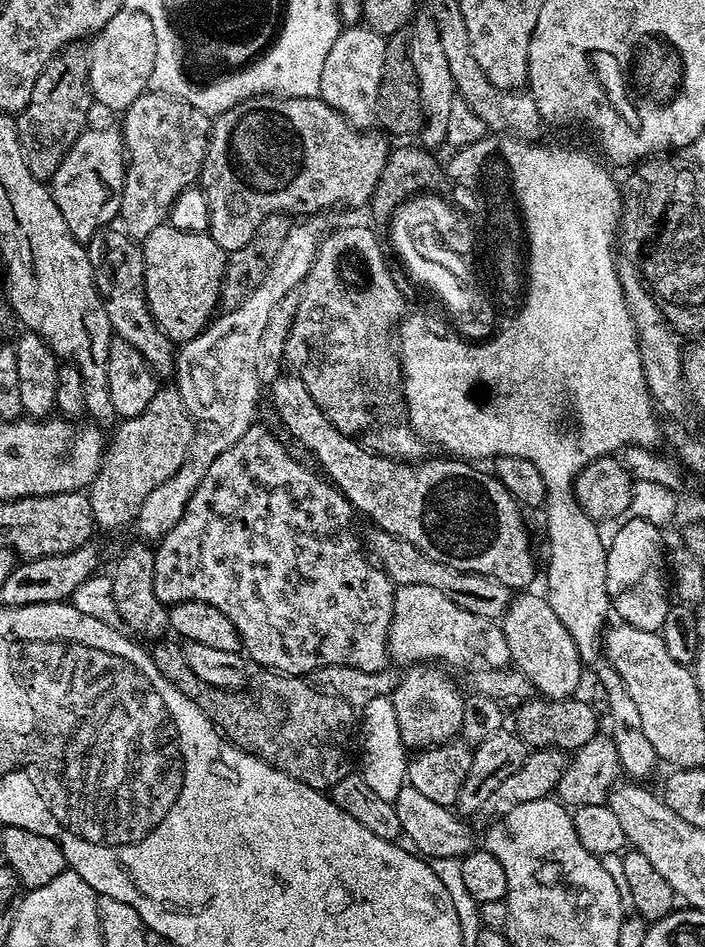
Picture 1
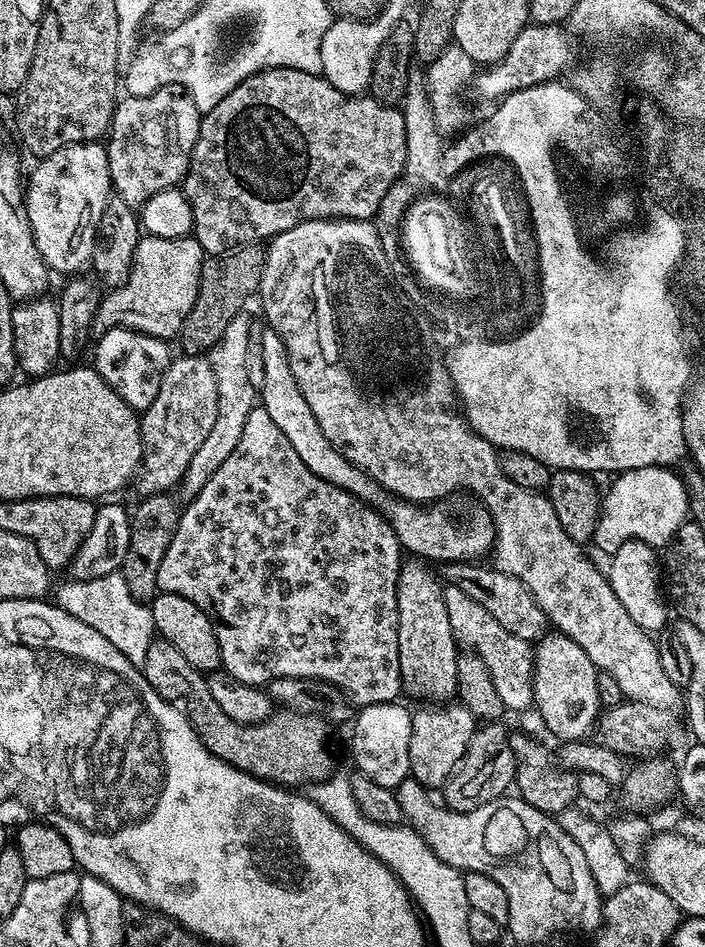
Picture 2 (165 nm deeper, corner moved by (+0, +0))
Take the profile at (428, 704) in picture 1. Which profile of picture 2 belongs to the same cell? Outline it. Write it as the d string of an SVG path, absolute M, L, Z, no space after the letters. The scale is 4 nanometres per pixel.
M408 558L401 563L396 583L398 666L400 686L405 693L444 700L456 696L458 641L450 630L450 614L446 614L445 585L436 581L432 568L429 561L419 558Z

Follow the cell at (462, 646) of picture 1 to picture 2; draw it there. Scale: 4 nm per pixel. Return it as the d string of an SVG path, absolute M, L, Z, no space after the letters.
M445 587L444 601L446 614L450 614L450 630L465 649L476 652L482 658L482 662L486 662L486 670L490 670L490 678L494 678L494 686L502 698L505 709L509 713L531 709L534 704L536 670L533 645L510 634L510 631L494 618L494 614L490 614L489 610L480 606L463 590Z

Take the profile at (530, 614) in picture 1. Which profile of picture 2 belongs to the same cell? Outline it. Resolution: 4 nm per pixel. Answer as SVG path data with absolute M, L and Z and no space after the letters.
M555 631L553 634L547 634L535 645L534 659L536 661L536 670L534 674L534 708L540 711L540 720L548 727L548 732L552 736L557 736L557 741L582 740L589 735L588 731L597 727L598 721L602 715L602 705L598 696L598 670L594 662L574 642L569 636L562 632Z

